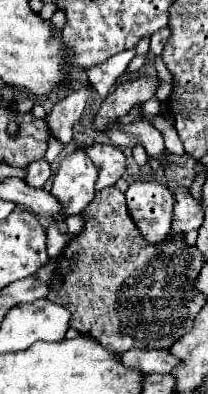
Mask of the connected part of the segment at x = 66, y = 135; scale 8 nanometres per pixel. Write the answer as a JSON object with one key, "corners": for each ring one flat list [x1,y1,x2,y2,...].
{"corners":[[82,87,78,91,72,91,70,95,66,95,64,99,60,99,52,111,46,115,46,123,52,131,52,135,62,143,68,145,72,141,72,127,74,123,80,119,86,101,90,97,88,87]]}

